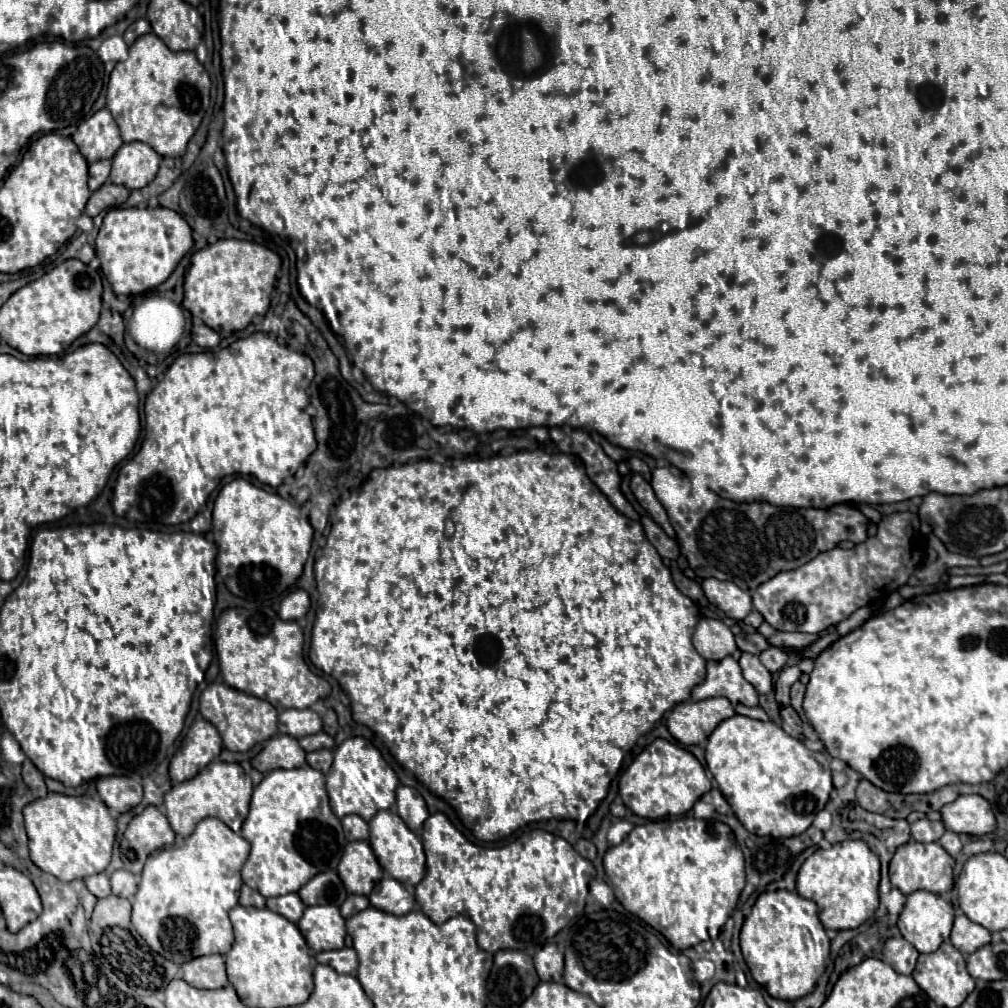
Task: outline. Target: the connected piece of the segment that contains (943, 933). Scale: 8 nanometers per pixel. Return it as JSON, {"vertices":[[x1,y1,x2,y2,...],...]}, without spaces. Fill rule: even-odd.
{"vertices":[[917,890,907,896,897,926,919,952,935,952,949,938,953,918,951,902,945,902,939,894]]}

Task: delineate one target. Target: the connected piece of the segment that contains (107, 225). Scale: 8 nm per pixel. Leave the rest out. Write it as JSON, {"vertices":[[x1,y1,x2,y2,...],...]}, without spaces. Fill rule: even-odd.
{"vertices":[[113,208,105,214,97,236,101,272,117,296,137,296,163,284,191,250,191,228,175,210,157,208]]}

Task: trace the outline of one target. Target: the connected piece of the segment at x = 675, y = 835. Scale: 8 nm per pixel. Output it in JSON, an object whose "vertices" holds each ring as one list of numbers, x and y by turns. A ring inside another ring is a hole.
{"vertices":[[693,816,635,826,619,846,607,850,603,866,607,882,625,910,661,932,675,950,691,948,703,940,717,940,723,924,737,906,733,902,739,900,745,886,743,852,739,850,731,828,719,820,697,820]]}

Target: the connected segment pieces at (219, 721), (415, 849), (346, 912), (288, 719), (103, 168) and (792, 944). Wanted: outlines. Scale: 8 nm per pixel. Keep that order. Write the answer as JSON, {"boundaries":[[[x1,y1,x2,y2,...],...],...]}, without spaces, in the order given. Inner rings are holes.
{"boundaries":[[[213,682,203,690,199,698,199,712,217,728,223,746,231,752,247,752,255,744,265,742,277,734,277,710,267,700,247,696,223,682]],[[379,810,369,822,369,844,377,854,377,860,387,876,397,878,405,886,417,886,425,874,425,852,417,834,413,834,395,810]],[[349,896,343,904,341,904,341,916,349,918,361,910,365,910,369,906,369,898,367,896]],[[283,710,279,714,279,734,303,738,321,732,321,718,313,710]],[[111,160,93,162,89,166,89,190,95,192,97,188,101,188,109,180,109,172,111,172]],[[763,892,741,928,741,950,751,976,773,998,797,1000,813,992,817,978,825,972,829,938,817,918,817,906,797,892]]]}

